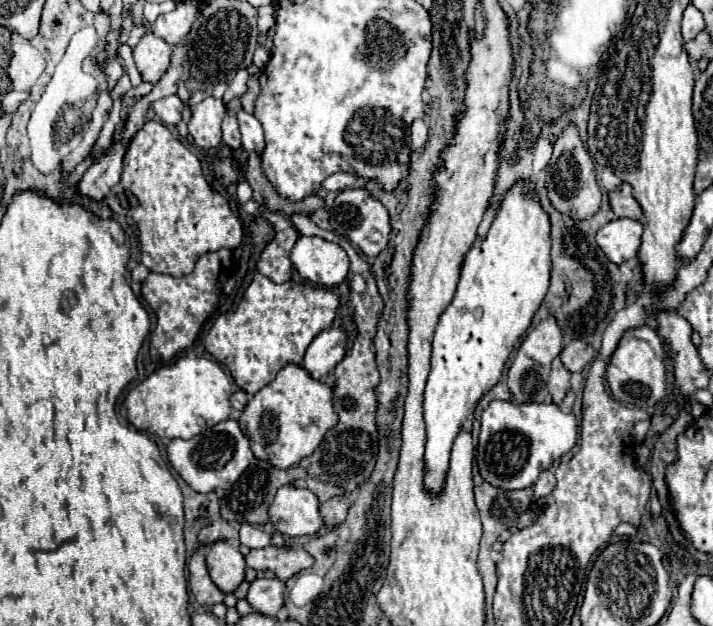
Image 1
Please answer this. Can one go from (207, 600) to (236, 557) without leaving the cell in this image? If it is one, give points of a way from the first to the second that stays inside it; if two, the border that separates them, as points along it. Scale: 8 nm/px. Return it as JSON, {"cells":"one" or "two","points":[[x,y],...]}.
{"cells":"two","points":[[206,545],[207,553],[205,560],[210,577],[214,585],[225,594]]}

